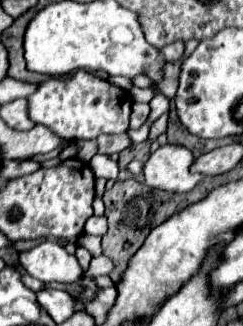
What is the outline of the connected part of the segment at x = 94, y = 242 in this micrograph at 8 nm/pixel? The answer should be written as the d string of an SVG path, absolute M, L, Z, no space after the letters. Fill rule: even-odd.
M83 234L79 239L77 246L86 248L92 256L100 256L102 255L101 240L101 237Z

